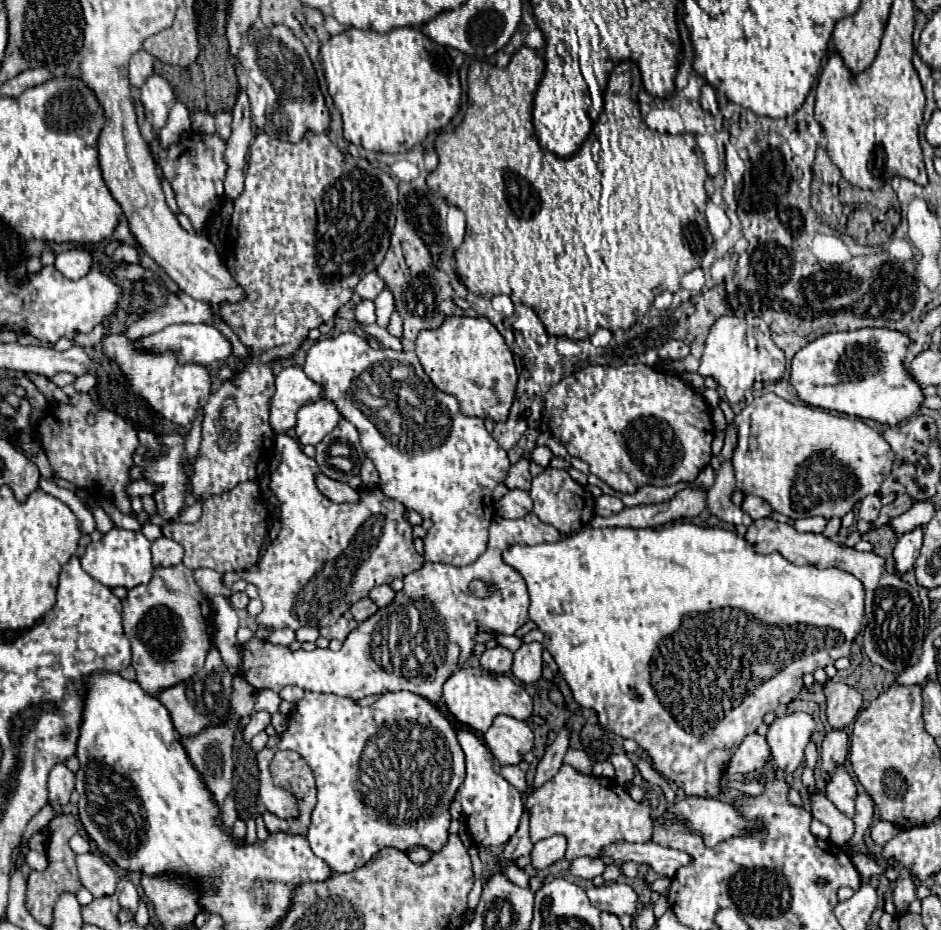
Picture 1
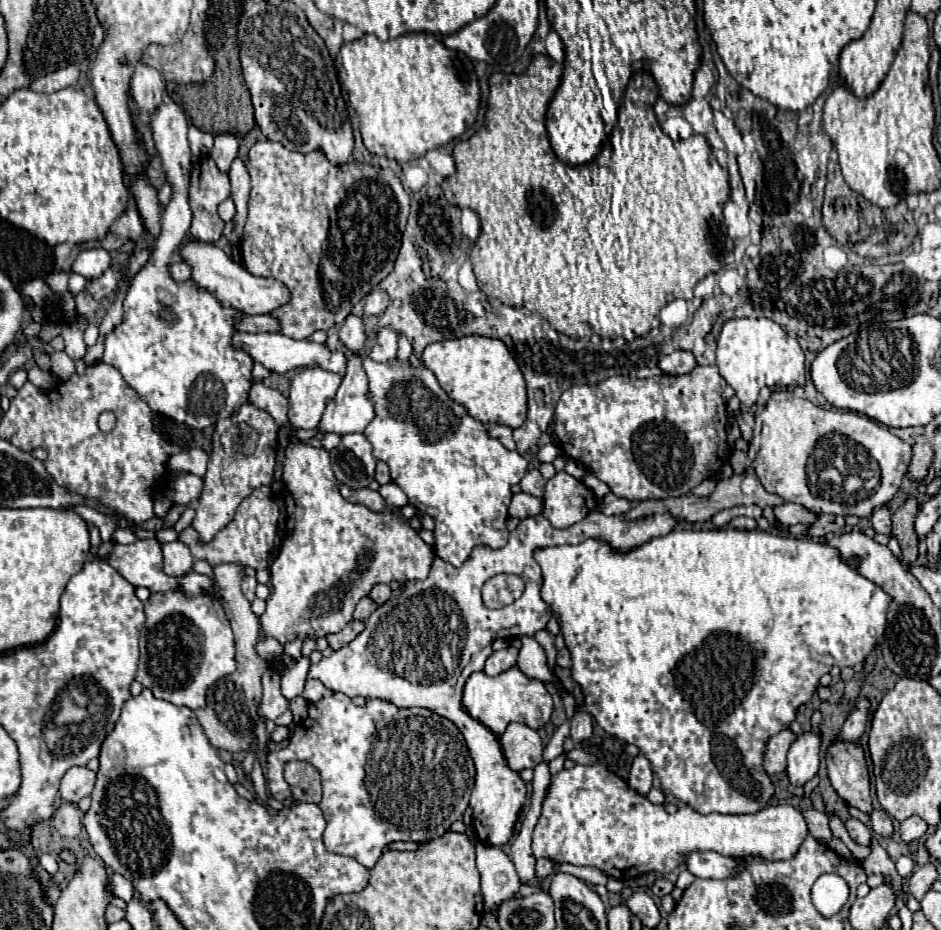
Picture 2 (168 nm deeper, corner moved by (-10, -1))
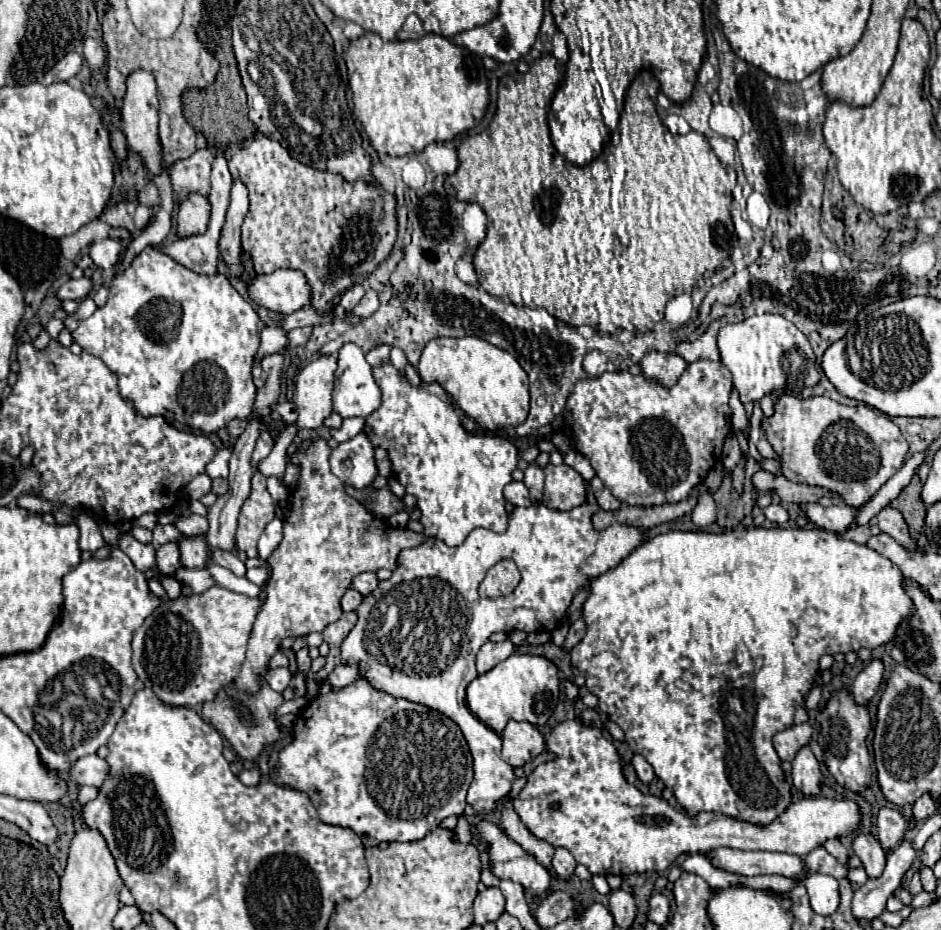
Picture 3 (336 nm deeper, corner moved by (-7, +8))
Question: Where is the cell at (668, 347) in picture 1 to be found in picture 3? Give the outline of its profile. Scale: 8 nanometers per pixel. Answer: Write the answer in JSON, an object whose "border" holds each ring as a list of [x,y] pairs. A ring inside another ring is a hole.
{"border":[[[649,352],[641,360],[641,370],[647,378],[657,378],[663,386],[673,386],[683,374],[687,362],[679,354],[669,352]]]}

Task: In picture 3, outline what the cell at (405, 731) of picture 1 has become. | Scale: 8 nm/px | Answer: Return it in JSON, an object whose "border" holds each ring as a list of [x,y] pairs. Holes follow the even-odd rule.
{"border":[[[359,678],[359,680],[355,680],[353,684],[349,684],[341,690],[331,690],[327,694],[319,694],[317,698],[311,700],[311,708],[307,704],[307,708],[299,714],[299,722],[295,722],[293,742],[279,752],[277,768],[269,772],[269,778],[271,778],[271,782],[275,782],[279,786],[289,786],[289,788],[307,792],[309,798],[313,800],[313,804],[315,804],[315,808],[317,808],[317,814],[319,814],[321,822],[331,824],[331,826],[351,828],[361,838],[363,846],[371,848],[371,846],[377,846],[383,840],[387,840],[387,842],[393,842],[393,840],[399,840],[399,842],[421,840],[431,828],[439,826],[443,818],[447,818],[451,814],[461,816],[465,806],[467,806],[467,802],[465,802],[467,788],[469,788],[469,784],[473,779],[473,758],[471,758],[471,752],[467,748],[467,742],[465,742],[459,726],[451,718],[447,718],[441,712],[435,712],[435,710],[431,710],[423,704],[415,704],[415,702],[409,702],[409,700],[403,700],[403,698],[395,700],[393,696],[375,690],[365,678]]]}

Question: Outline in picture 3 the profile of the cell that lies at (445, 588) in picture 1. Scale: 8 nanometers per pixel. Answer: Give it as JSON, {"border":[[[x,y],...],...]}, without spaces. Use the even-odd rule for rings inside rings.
{"border":[[[589,502],[577,506],[571,512],[559,512],[543,504],[533,504],[529,508],[515,508],[509,514],[509,526],[503,534],[485,528],[475,528],[467,536],[467,540],[457,548],[449,548],[445,546],[445,542],[439,542],[437,538],[429,538],[427,542],[423,542],[423,546],[415,550],[405,550],[399,556],[399,566],[397,570],[393,570],[393,576],[385,582],[379,582],[379,586],[363,598],[363,604],[357,610],[359,620],[341,644],[341,664],[357,666],[361,678],[365,678],[373,688],[387,692],[395,698],[405,698],[429,706],[449,716],[461,728],[469,744],[473,756],[473,770],[475,770],[467,794],[467,804],[473,806],[475,814],[479,814],[481,818],[489,816],[495,804],[509,794],[515,782],[515,774],[513,768],[501,760],[499,734],[489,726],[485,726],[475,714],[471,714],[471,710],[465,704],[465,688],[477,676],[475,656],[493,632],[511,632],[515,628],[525,632],[539,632],[539,630],[551,632],[557,626],[557,622],[563,618],[577,590],[587,584],[587,578],[595,578],[595,574],[603,574],[603,570],[617,566],[627,554],[631,554],[631,550],[635,550],[643,542],[645,534],[637,526],[611,524],[605,530],[595,530],[591,518],[599,510],[601,508],[597,504],[589,504]],[[503,558],[509,558],[517,564],[521,572],[519,586],[509,596],[497,600],[479,598],[477,588],[485,572]],[[389,606],[397,608],[399,618],[395,626],[389,624],[387,628]],[[515,608],[527,608],[531,612],[511,612]]]}

